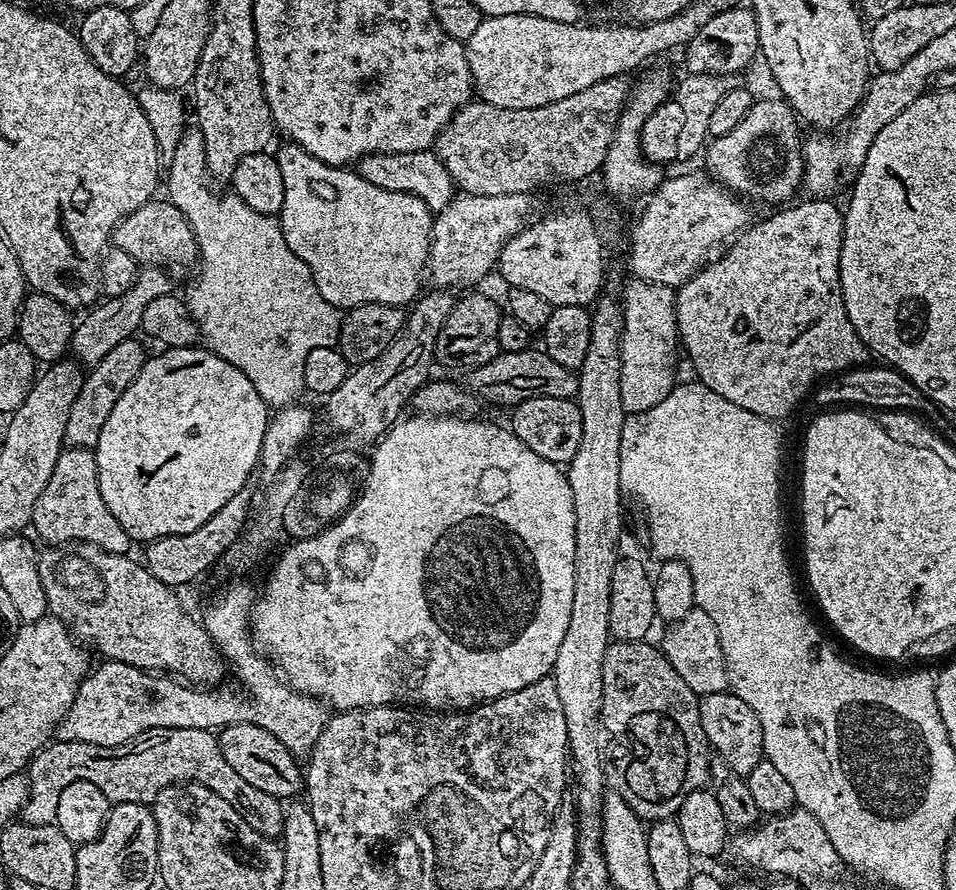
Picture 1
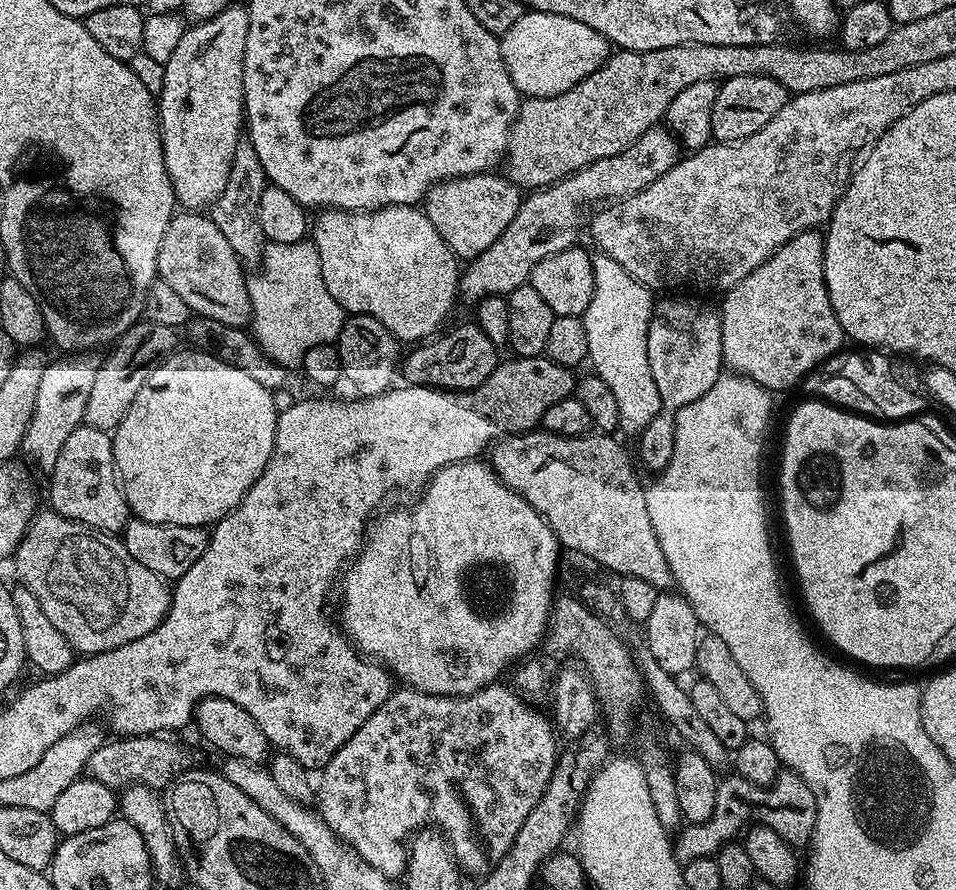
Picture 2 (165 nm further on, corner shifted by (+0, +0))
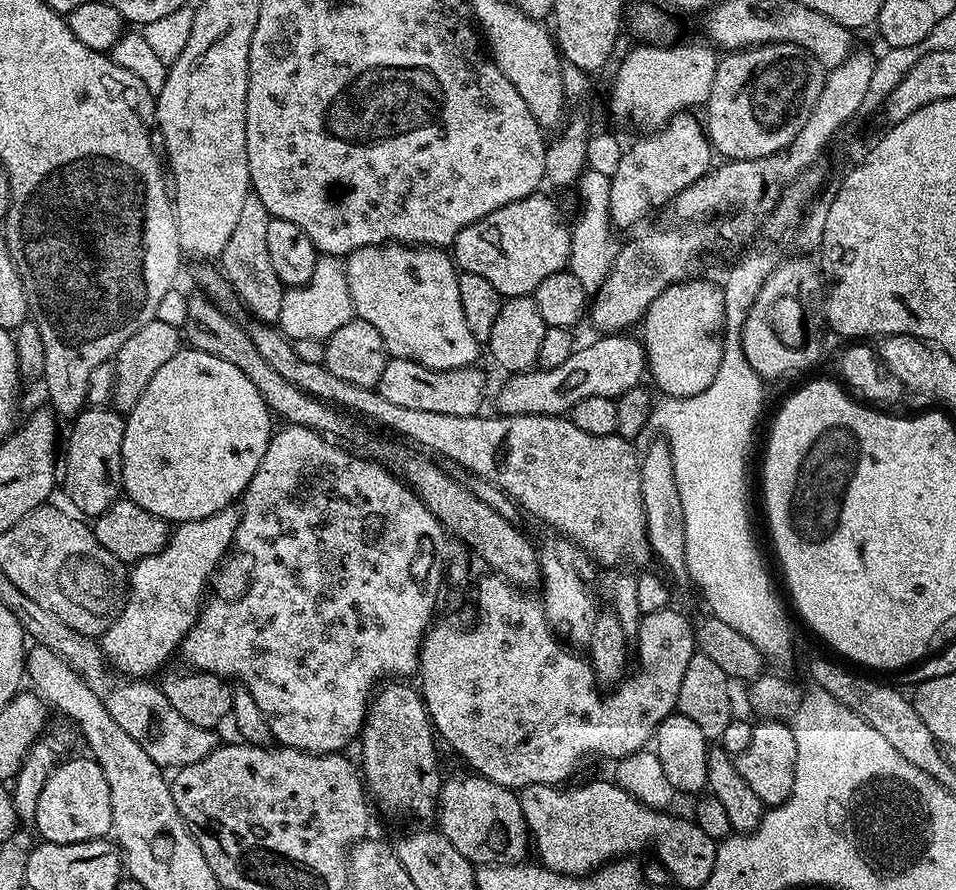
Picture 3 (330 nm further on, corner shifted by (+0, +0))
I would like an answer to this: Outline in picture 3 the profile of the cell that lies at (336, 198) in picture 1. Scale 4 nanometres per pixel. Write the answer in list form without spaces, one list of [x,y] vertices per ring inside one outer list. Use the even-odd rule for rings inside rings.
[[[375,244],[374,246],[366,246],[359,248],[353,252],[349,252],[344,260],[344,269],[346,270],[346,286],[350,286],[350,298],[352,299],[352,311],[359,319],[370,322],[370,326],[374,326],[374,330],[378,330],[378,334],[382,334],[382,342],[386,346],[389,357],[397,360],[413,360],[427,368],[433,368],[439,372],[446,370],[454,370],[455,368],[467,368],[477,363],[480,352],[482,356],[482,344],[474,338],[474,334],[470,334],[470,326],[466,323],[466,317],[462,315],[462,298],[458,295],[458,271],[451,255],[443,248],[429,248],[427,246],[409,246],[406,244]]]

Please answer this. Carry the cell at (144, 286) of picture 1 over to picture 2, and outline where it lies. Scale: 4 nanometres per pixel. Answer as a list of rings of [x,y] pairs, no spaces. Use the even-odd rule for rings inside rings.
[[[72,354],[67,358],[60,358],[64,360],[56,360],[53,359],[47,366],[46,371],[42,373],[42,379],[38,386],[38,399],[34,402],[34,418],[30,418],[30,426],[26,430],[26,438],[24,439],[22,445],[23,455],[28,455],[30,459],[33,460],[34,463],[37,464],[38,467],[44,471],[44,474],[51,473],[52,467],[54,466],[54,462],[58,462],[58,454],[62,454],[62,446],[66,442],[66,438],[70,438],[70,434],[74,434],[74,430],[80,427],[81,424],[84,423],[84,415],[86,414],[86,402],[90,399],[90,390],[94,386],[94,374],[100,368],[100,360],[92,354]]]

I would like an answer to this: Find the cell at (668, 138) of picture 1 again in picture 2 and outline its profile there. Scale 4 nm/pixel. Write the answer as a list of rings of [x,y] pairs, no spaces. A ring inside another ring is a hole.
[[[657,126],[646,130],[646,134],[639,136],[626,150],[610,154],[610,158],[602,158],[549,188],[529,191],[521,199],[514,222],[510,222],[498,242],[467,261],[460,274],[459,299],[475,306],[487,296],[507,297],[515,288],[531,281],[534,266],[538,266],[542,258],[550,258],[579,241],[576,239],[580,236],[580,227],[583,224],[585,227],[586,217],[593,211],[592,203],[600,206],[638,194],[646,190],[650,182],[662,178],[662,174],[669,172],[681,159],[680,141],[667,127]]]

